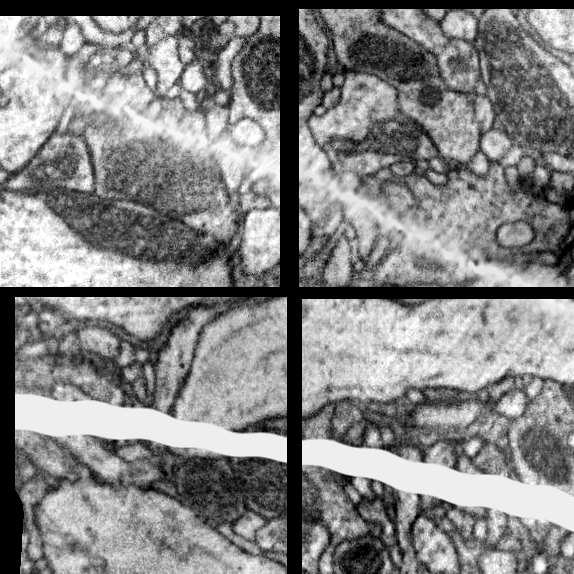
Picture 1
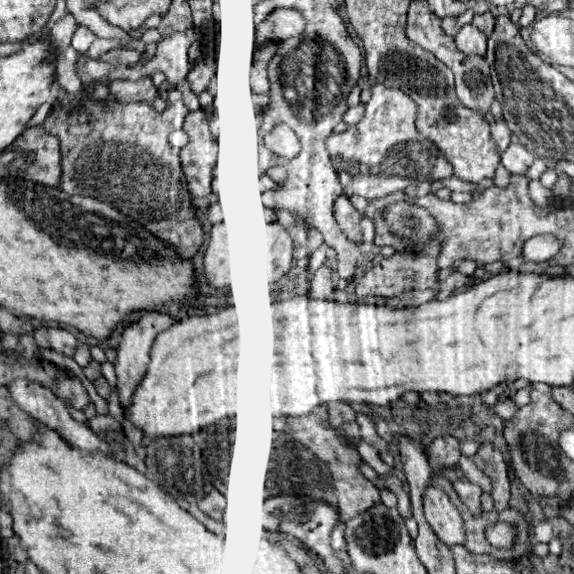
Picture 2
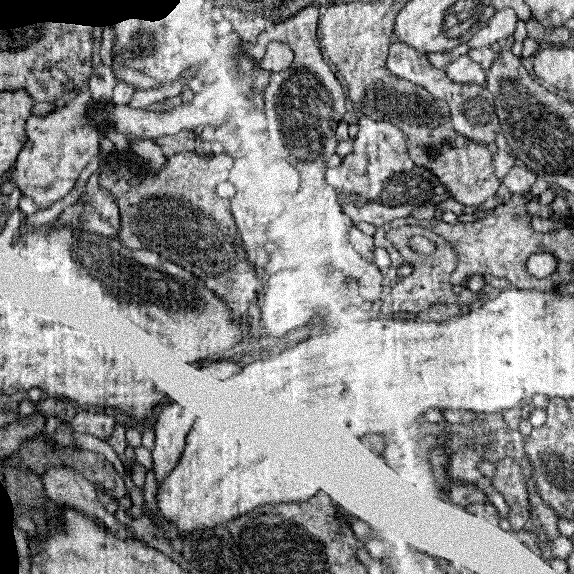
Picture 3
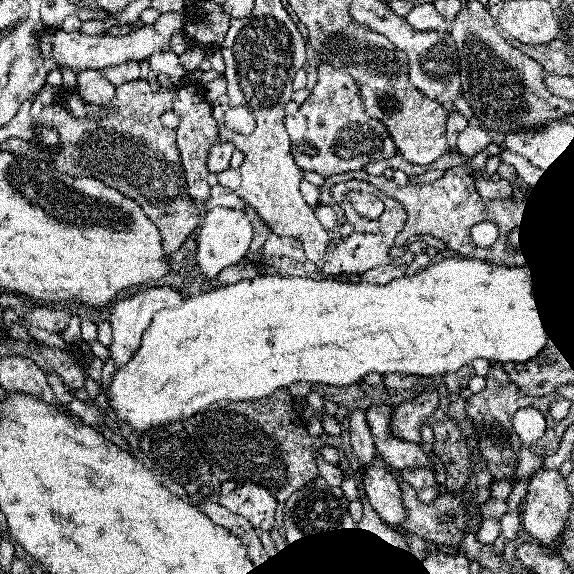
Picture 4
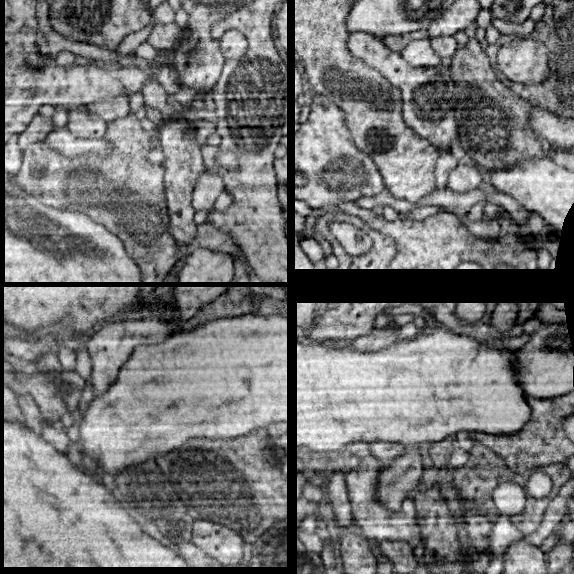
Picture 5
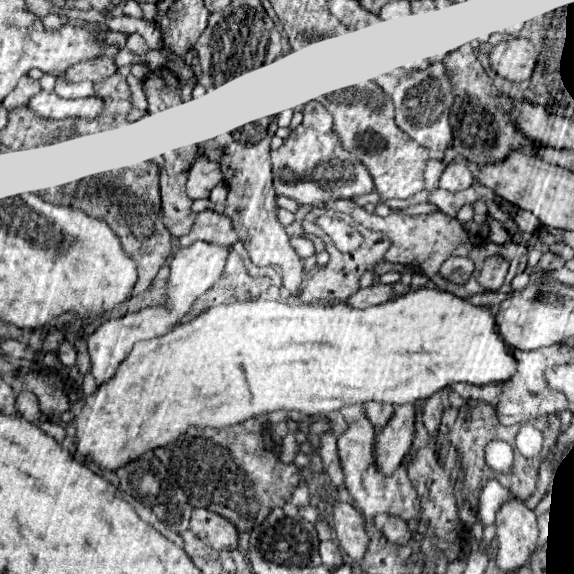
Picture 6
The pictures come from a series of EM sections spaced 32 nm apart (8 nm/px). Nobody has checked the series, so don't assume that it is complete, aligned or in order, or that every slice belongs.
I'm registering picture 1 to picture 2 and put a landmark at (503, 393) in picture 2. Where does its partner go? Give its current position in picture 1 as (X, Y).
(511, 389)

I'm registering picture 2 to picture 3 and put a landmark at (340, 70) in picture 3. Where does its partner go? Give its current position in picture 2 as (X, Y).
(359, 36)

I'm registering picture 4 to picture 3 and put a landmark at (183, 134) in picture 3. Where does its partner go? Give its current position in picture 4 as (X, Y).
(130, 64)

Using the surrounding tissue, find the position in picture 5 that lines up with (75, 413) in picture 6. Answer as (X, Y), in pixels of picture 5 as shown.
(76, 417)

